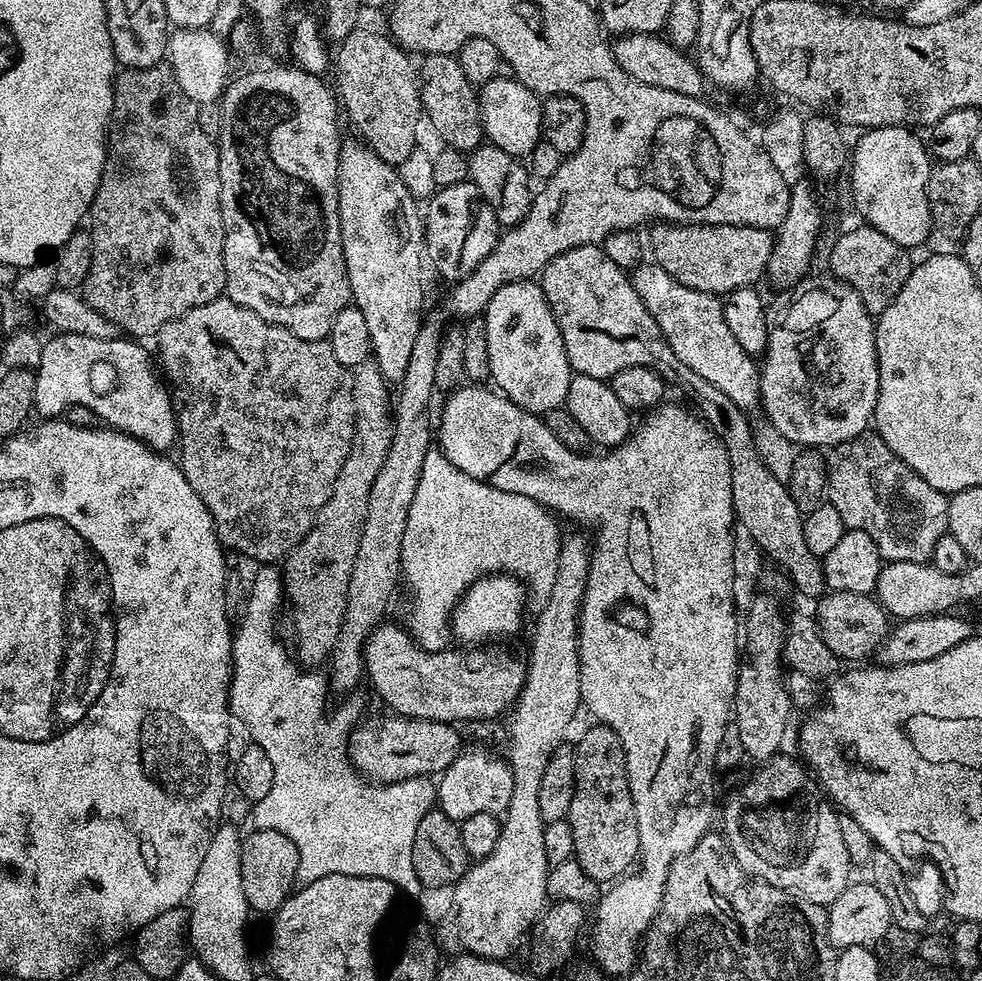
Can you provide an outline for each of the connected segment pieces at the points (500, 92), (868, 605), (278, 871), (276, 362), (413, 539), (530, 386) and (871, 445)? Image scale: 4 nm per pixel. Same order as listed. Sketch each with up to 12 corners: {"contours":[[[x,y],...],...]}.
{"contours":[[[520,80],[479,85],[487,143],[531,157],[542,100]],[[825,591],[815,601],[822,642],[864,662],[890,617],[875,595]],[[256,828],[241,842],[253,913],[274,914],[297,887],[298,846]],[[221,298],[161,326],[178,463],[283,561],[352,445],[327,340]],[[429,450],[402,534],[407,631],[449,647],[481,576],[548,601],[562,531]],[[539,283],[482,315],[491,383],[527,412],[567,401],[574,373]],[[879,434],[827,453],[827,503],[884,562],[929,563],[934,490]]]}

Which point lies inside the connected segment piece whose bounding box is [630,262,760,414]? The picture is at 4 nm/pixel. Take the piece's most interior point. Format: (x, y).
(693, 322)

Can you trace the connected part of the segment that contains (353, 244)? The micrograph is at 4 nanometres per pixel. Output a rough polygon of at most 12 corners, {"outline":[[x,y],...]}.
{"outline":[[359,139],[338,158],[351,303],[389,385],[422,323],[424,221]]}

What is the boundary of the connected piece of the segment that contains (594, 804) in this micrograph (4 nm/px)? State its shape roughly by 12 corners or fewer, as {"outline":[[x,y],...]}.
{"outline":[[618,734],[574,744],[572,855],[615,882],[640,855]]}

